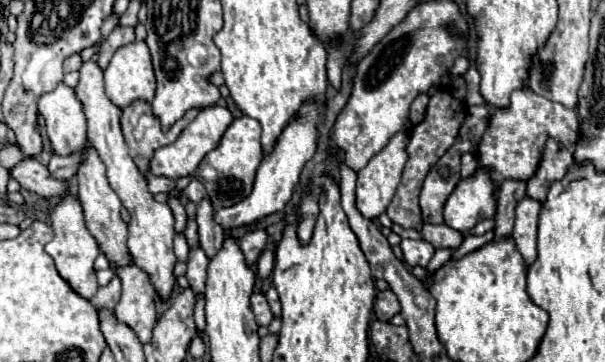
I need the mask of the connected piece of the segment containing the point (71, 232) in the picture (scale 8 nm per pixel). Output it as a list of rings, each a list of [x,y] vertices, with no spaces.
[[[64,193],[64,197],[60,197],[60,201],[54,205],[50,213],[50,223],[52,223],[54,239],[46,243],[46,253],[54,259],[58,273],[72,285],[72,289],[78,291],[82,297],[92,299],[98,289],[96,273],[94,273],[94,259],[98,257],[100,247],[96,245],[96,239],[88,233],[84,225],[84,215],[82,215],[78,197],[72,193]]]

